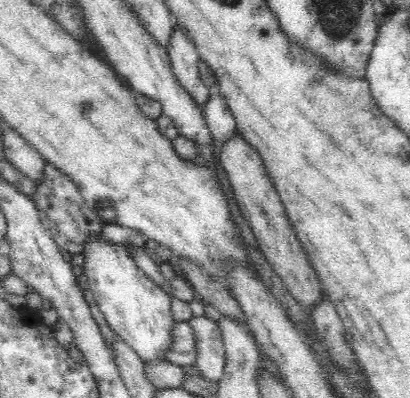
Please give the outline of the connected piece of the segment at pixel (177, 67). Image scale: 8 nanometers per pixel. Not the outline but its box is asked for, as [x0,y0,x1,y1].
[168,26,212,107]

